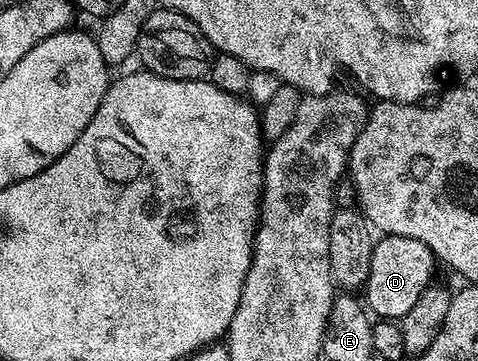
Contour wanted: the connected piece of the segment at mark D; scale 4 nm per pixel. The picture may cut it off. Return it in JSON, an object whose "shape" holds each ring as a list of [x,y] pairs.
{"shape":[[[389,234],[381,237],[370,260],[370,276],[366,287],[367,309],[380,320],[399,320],[406,316],[406,312],[414,308],[418,296],[422,296],[427,286],[433,285],[432,269],[435,266],[438,266],[437,259],[426,244],[406,236]]]}

